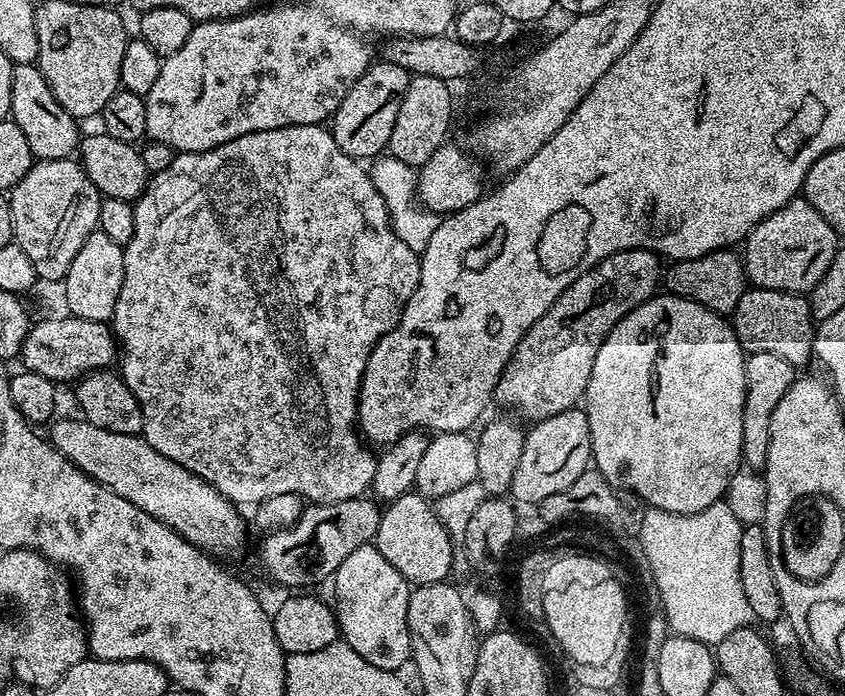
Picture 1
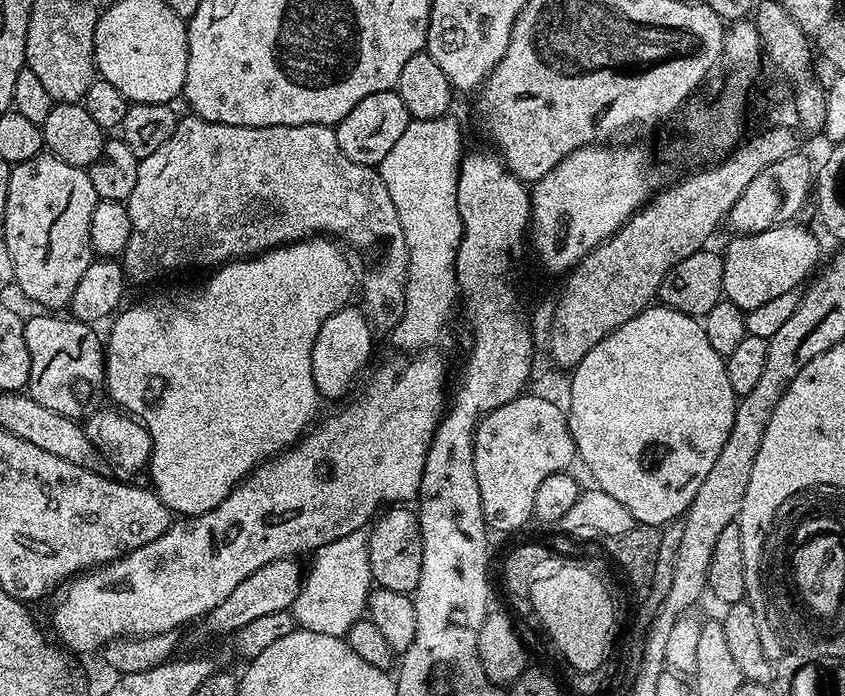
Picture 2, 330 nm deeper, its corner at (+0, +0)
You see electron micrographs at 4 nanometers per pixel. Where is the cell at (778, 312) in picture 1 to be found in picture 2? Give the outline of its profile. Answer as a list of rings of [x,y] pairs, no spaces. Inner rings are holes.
[[[800,222],[779,224],[770,230],[736,234],[731,238],[733,240],[722,248],[724,296],[745,310],[797,291],[821,263],[819,238]]]

